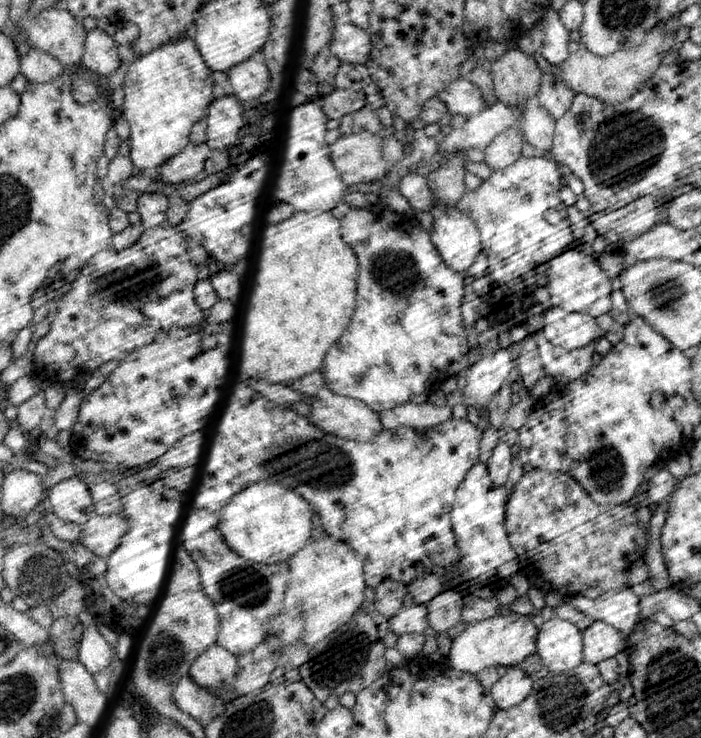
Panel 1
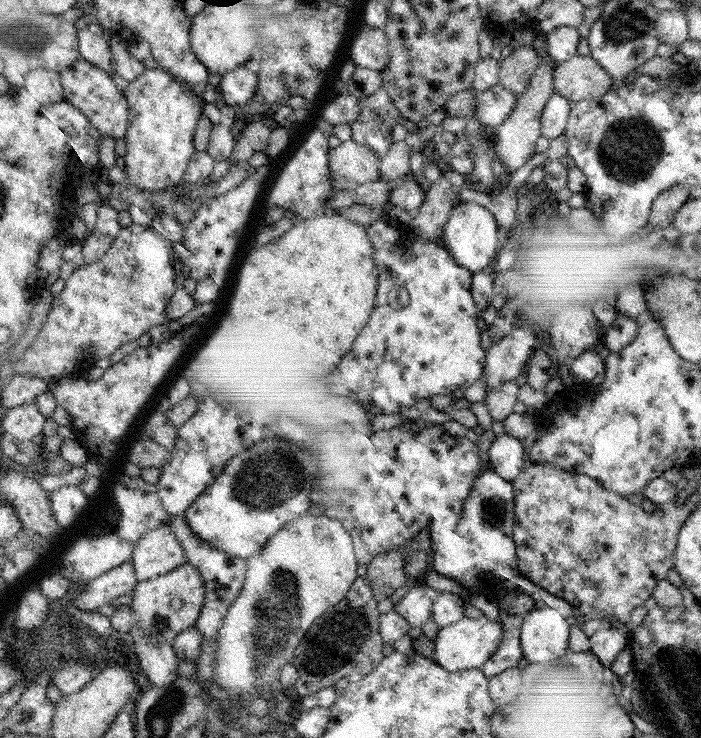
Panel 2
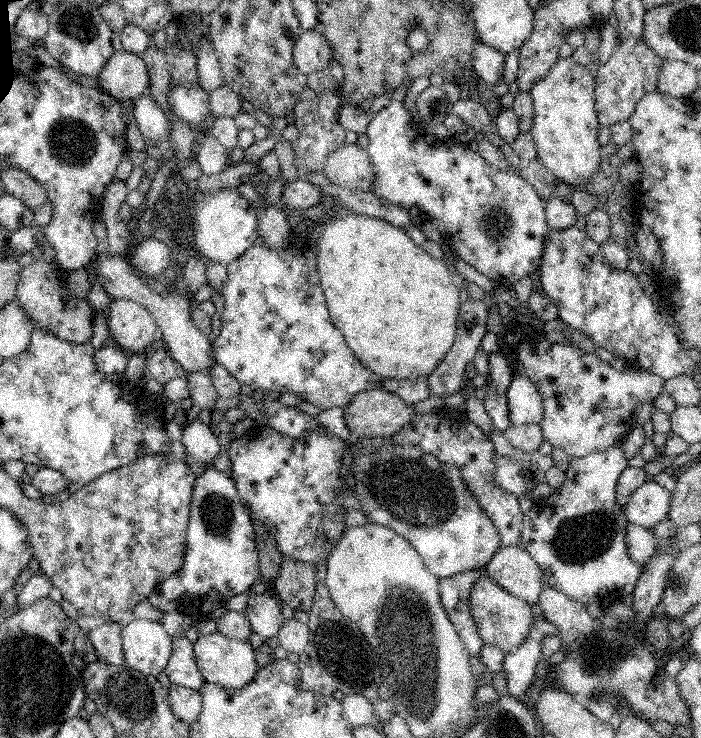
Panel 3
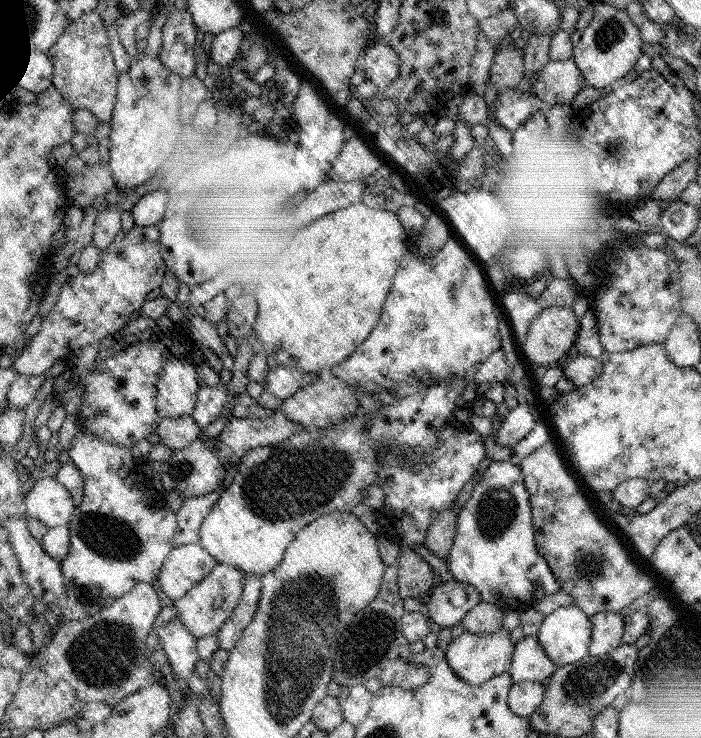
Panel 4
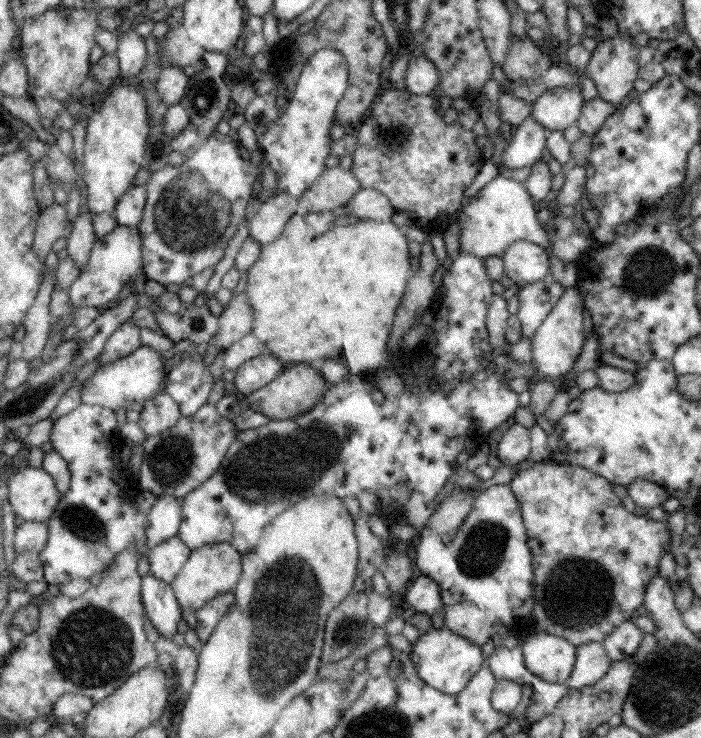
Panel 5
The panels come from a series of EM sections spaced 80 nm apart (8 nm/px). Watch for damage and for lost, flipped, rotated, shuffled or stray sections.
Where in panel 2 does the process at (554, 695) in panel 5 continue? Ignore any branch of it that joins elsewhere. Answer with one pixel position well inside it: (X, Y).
(508, 656)

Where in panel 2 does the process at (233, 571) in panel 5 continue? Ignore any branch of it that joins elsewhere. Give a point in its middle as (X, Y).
(163, 606)

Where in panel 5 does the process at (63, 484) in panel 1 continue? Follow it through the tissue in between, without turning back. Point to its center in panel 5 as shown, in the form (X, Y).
(33, 497)

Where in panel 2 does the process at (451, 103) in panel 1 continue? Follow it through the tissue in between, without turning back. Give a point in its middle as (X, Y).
(493, 105)

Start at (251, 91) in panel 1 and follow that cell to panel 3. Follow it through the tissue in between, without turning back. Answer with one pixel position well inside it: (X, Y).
(488, 64)

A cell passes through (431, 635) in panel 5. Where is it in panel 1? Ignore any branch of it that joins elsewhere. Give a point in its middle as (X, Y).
(505, 641)

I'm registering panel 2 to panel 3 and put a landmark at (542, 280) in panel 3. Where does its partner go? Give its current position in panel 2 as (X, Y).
(168, 283)

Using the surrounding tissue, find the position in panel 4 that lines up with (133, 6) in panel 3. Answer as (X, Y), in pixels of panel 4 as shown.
(558, 13)

